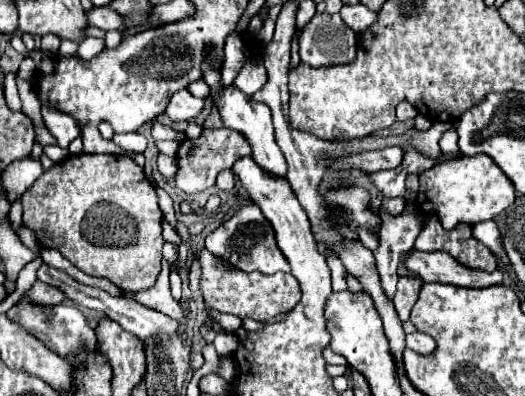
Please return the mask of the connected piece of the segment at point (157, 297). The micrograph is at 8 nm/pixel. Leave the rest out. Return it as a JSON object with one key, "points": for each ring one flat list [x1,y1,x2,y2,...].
{"points":[[162,259,162,270,159,275,159,283,155,283,155,287,147,289,147,291,141,291,141,293,129,293,127,297,139,301,141,305,147,305,151,309,157,309,165,315,169,315,171,319,183,323,185,319,185,313,181,309,181,305,171,297,171,291,169,291,169,271,167,271,167,261]]}

